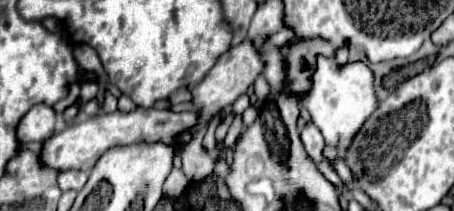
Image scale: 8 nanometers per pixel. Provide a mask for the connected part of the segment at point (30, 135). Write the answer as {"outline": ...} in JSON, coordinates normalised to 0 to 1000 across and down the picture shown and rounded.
{"outline":[[[99,493],[73,502],[37,597],[42,673],[90,673],[121,635],[121,531]]]}

